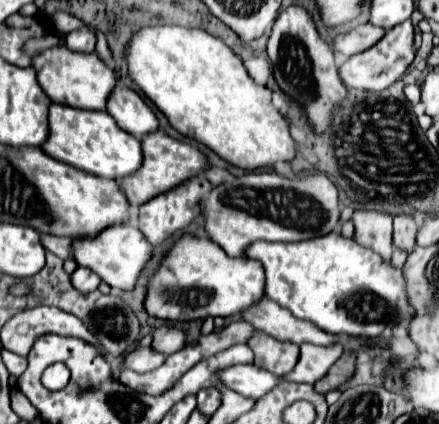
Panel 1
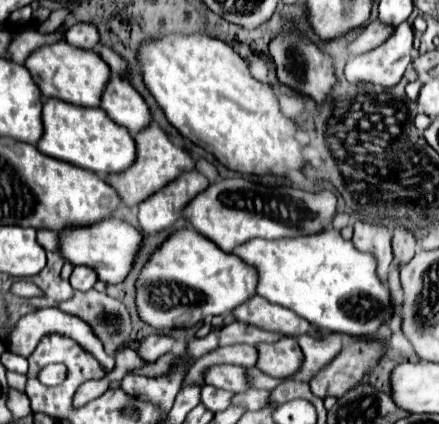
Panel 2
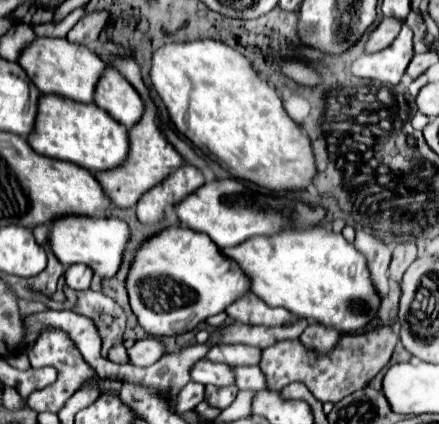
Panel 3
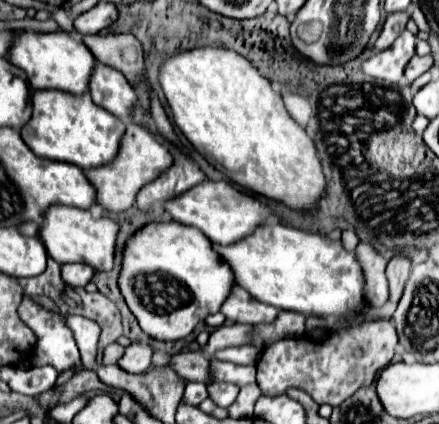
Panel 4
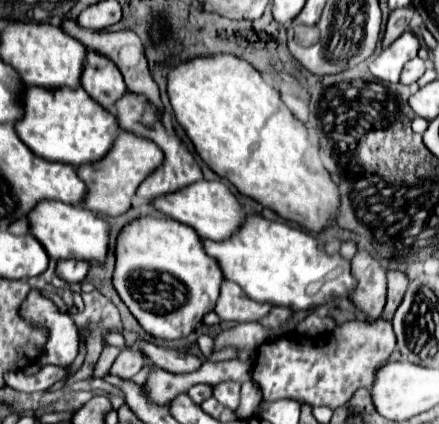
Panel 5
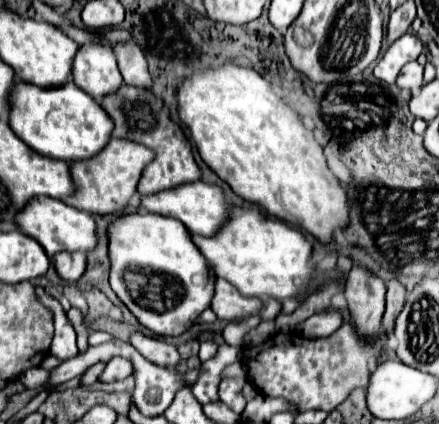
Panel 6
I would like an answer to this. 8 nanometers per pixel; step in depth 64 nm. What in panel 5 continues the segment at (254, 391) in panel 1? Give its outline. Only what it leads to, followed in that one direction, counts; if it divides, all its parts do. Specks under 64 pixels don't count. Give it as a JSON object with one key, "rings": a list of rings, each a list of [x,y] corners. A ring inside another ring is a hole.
{"rings":[[[138,340],[138,346],[140,346],[140,352],[144,352],[144,356],[156,364],[158,368],[162,370],[168,370],[168,372],[192,372],[200,366],[200,360],[192,354],[184,354],[180,350],[174,350],[174,348],[164,348],[164,346],[156,346],[152,342],[146,342],[146,340]]]}

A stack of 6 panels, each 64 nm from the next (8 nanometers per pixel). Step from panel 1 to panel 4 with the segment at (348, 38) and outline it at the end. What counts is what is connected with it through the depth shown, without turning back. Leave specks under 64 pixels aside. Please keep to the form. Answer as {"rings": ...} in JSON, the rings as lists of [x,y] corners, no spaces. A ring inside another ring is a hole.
{"rings":[[[394,12],[394,14],[388,14],[384,26],[382,26],[382,32],[374,44],[376,50],[386,50],[400,34],[402,30],[406,28],[406,22],[410,20],[410,14],[408,12]]]}

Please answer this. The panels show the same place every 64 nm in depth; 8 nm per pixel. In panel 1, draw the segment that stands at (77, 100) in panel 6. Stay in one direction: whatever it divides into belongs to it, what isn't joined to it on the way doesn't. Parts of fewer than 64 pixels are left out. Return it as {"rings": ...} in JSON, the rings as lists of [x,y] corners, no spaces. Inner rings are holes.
{"rings":[[[50,104],[48,128],[50,136],[40,148],[48,156],[84,172],[116,180],[130,176],[142,164],[140,142],[122,130],[108,112],[76,112],[76,108],[64,108],[64,104]]]}

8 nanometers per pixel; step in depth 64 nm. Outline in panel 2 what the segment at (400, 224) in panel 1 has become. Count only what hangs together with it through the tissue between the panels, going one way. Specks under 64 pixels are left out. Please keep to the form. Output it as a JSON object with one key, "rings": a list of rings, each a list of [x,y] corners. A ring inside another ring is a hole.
{"rings":[[[396,228],[394,236],[392,236],[392,248],[394,248],[394,260],[396,264],[402,268],[404,264],[408,264],[408,260],[412,260],[412,256],[416,254],[416,238],[412,232],[408,232],[406,228]]]}

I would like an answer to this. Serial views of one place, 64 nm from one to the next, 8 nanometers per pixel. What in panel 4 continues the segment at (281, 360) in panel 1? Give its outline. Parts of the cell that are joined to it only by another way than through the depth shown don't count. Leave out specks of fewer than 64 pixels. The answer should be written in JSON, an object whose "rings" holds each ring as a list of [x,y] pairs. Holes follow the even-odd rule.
{"rings":[[[390,320],[356,322],[330,332],[330,336],[320,342],[306,336],[278,340],[264,348],[256,364],[256,382],[264,396],[280,396],[286,394],[288,388],[298,388],[310,394],[316,404],[340,406],[358,388],[370,386],[376,380],[376,374],[390,364],[396,344],[398,336]]]}

